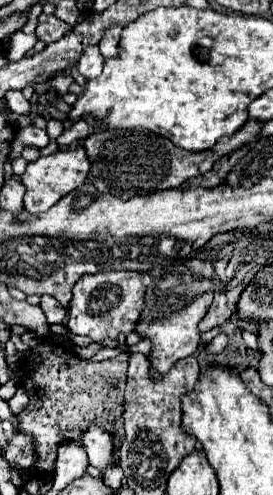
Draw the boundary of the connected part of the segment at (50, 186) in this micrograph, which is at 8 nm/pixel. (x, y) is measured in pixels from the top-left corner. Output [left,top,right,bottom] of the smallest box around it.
[21,146,89,214]

